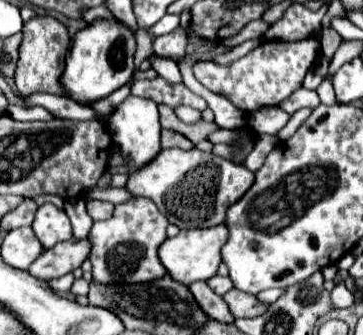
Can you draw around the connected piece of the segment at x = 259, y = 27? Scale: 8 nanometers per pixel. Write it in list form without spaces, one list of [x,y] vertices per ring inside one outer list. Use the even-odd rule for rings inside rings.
[[[262,19],[253,20],[248,23],[237,35],[223,40],[220,43],[228,47],[234,47],[235,45],[239,45],[247,40],[262,37],[269,27],[270,25],[265,23]]]

